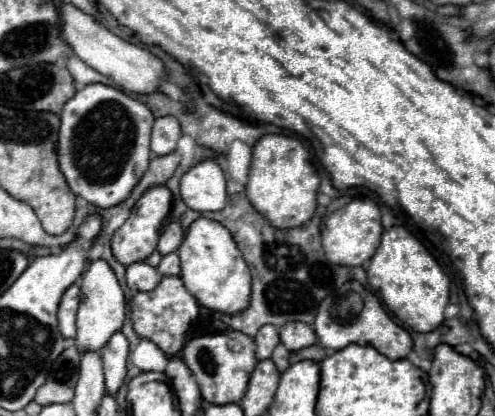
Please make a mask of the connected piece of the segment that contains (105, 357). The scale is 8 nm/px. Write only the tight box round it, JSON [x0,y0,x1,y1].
[100,332,128,396]

